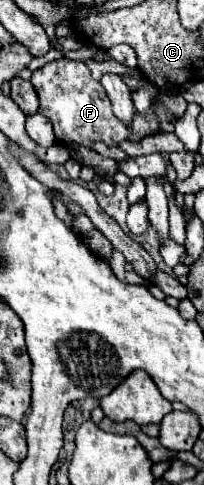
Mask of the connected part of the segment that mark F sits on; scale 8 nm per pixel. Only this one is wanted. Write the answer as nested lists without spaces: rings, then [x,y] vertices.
[[[59,58],[47,62],[43,68],[33,72],[29,82],[39,96],[39,112],[51,120],[55,138],[61,144],[81,144],[91,148],[91,142],[99,140],[107,146],[117,146],[123,140],[141,140],[157,132],[157,116],[153,108],[149,110],[149,114],[135,112],[133,128],[125,128],[125,124],[121,124],[111,112],[111,102],[105,88],[91,78],[89,68],[81,60]]]

